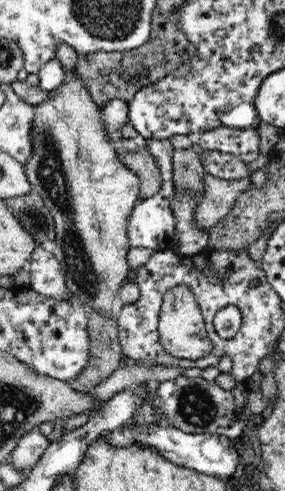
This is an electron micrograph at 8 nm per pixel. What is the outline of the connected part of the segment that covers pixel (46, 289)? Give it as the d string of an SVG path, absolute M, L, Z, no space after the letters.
M35 247L31 260L31 288L41 296L53 298L58 302L71 298L71 292L67 289L65 276L61 271L59 262L53 251Z

